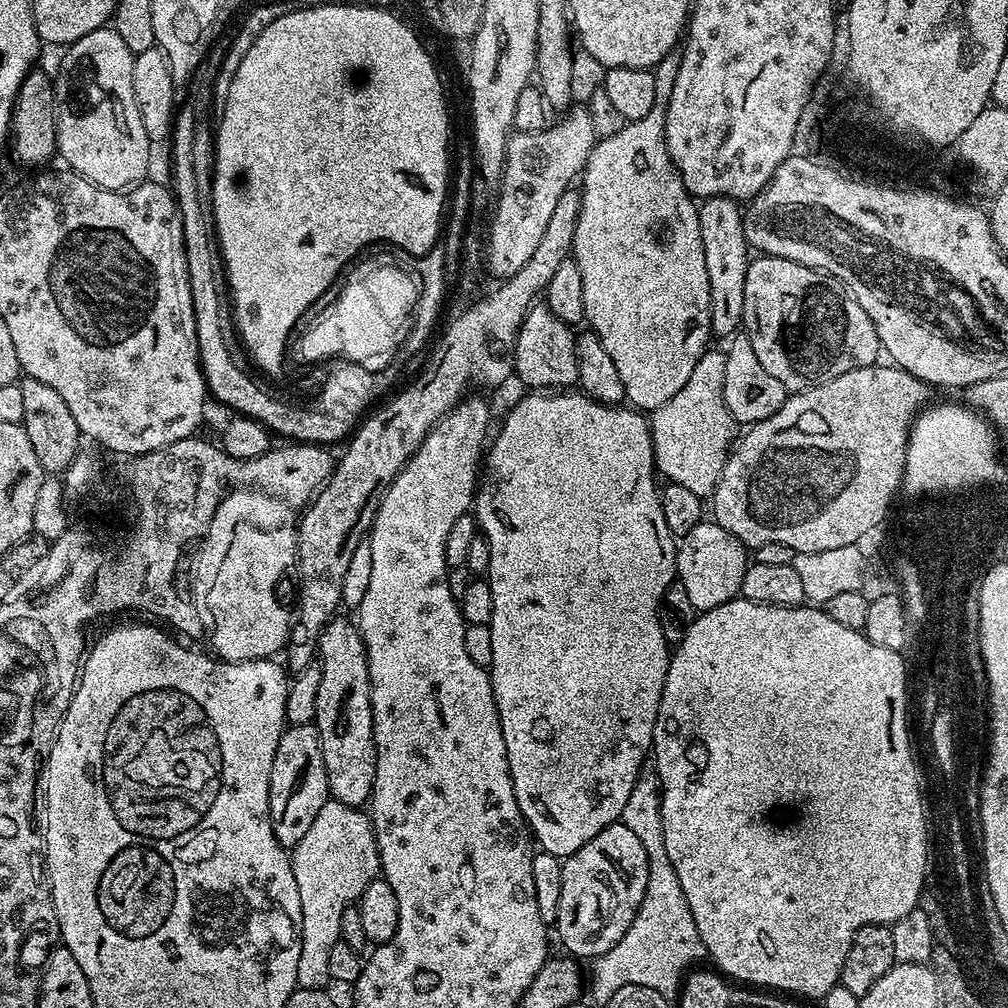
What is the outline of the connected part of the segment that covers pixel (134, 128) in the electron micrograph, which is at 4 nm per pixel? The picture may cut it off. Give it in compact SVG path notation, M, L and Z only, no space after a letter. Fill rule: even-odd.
M105 26L78 38L73 44L67 45L64 57L60 60L60 69L54 72L54 87L56 90L56 150L59 159L64 159L69 169L84 176L92 184L97 184L99 188L108 188L111 192L127 190L143 181L148 174L148 166L153 163L152 148L153 141L148 139L146 126L142 126L142 114L138 114L138 102L134 98L134 82L132 81L132 61L134 54L122 38L118 38L116 29L111 26Z

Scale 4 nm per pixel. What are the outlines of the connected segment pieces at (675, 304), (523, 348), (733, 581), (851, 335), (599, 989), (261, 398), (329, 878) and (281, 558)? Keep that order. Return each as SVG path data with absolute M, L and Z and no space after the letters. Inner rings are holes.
M657 107L650 110L650 114L639 122L625 123L621 132L597 139L584 167L583 180L584 184L582 183L580 188L582 210L578 214L578 224L574 230L571 259L576 261L582 274L582 298L586 298L584 318L587 327L596 333L602 346L606 346L606 354L610 354L618 374L622 374L627 403L637 410L655 410L658 406L670 402L670 398L674 398L674 394L678 394L678 390L686 386L694 366L698 366L698 358L702 358L702 354L709 351L708 336L713 335L710 318L710 278L706 274L706 254L702 250L702 234L698 230L698 204L692 193L686 190L680 172L668 153L664 137L663 109Z
M543 302L533 303L516 335L514 354L515 379L520 379L528 390L568 390L578 381L576 336L566 322L562 322Z
M702 522L694 526L690 534L679 537L676 546L676 580L686 586L686 594L697 613L708 612L714 606L737 599L749 563L749 549L741 540L734 538L730 530L715 522Z
M760 254L748 261L742 328L748 344L754 346L754 354L758 354L758 362L762 362L763 368L778 378L789 393L825 384L855 368L873 367L882 356L874 322L870 322L866 310L858 306L848 287L838 277L777 256Z
M645 766L636 780L634 790L630 790L630 798L626 801L626 810L622 810L619 823L625 824L635 836L646 846L648 859L648 877L646 878L646 894L642 898L642 906L638 906L638 914L634 922L630 922L630 930L615 944L610 951L591 961L590 992L601 998L613 996L622 986L650 986L650 990L658 990L663 996L672 998L679 993L686 973L700 959L705 959L704 943L698 934L698 926L694 926L694 914L690 914L690 902L686 902L686 893L682 890L682 882L678 882L678 874L674 870L674 862L666 854L666 838L662 834L662 802L660 801L660 779L651 767Z
M209 43L202 62L189 78L186 91L178 104L174 117L174 127L170 137L172 144L171 189L176 197L178 209L178 224L184 227L182 250L186 254L188 279L186 281L186 296L192 301L196 337L198 338L198 354L200 369L204 371L204 387L220 404L233 408L233 413L251 416L252 419L264 425L265 428L280 436L301 444L318 444L333 446L337 441L343 441L344 428L336 424L336 420L324 420L324 416L298 416L297 411L283 408L278 403L268 400L262 392L256 392L236 368L232 368L232 336L237 332L234 327L234 309L230 303L228 278L218 247L216 222L212 214L212 177L216 163L216 142L214 139L214 117L212 115L212 95L214 82L218 78L218 70L222 66L228 44Z
M328 799L318 810L318 818L302 842L291 849L294 882L298 882L298 898L302 898L302 954L298 954L297 985L302 988L327 989L330 981L330 950L339 942L342 914L355 905L360 893L381 875L380 851L367 811L351 808Z
M243 528L232 537L232 545L218 570L218 578L212 583L208 595L210 628L212 624L212 648L221 660L240 664L244 660L266 660L275 657L276 651L288 642L290 612L280 608L276 601L276 583L288 572L288 567L297 563L296 542L298 536L288 528Z

